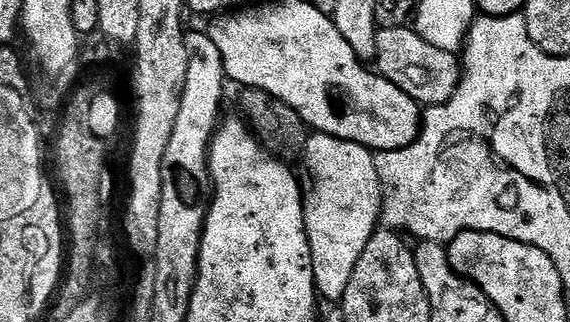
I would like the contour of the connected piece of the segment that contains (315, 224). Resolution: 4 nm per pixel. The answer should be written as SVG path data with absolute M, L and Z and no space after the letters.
M316 132L306 137L302 147L301 158L311 182L302 208L312 254L313 282L318 295L333 304L344 296L355 264L380 221L382 186L373 155L363 145Z

